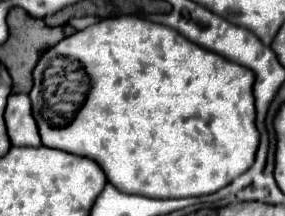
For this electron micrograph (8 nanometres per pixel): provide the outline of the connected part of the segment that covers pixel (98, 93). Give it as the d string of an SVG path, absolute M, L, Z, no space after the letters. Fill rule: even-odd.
M115 16L115 18L103 18L97 24L81 32L75 32L73 36L67 36L53 48L49 48L33 70L33 90L29 92L29 98L31 98L33 118L37 122L43 146L59 148L63 152L71 152L79 156L85 154L105 170L107 180L115 184L115 188L119 188L121 192L135 192L141 196L159 196L159 198L205 196L227 186L233 178L249 170L255 160L255 150L259 146L259 132L255 128L253 80L255 76L247 68L233 64L223 56L217 56L215 52L203 50L197 44L191 44L185 36L181 36L173 28L149 22L139 16Z

